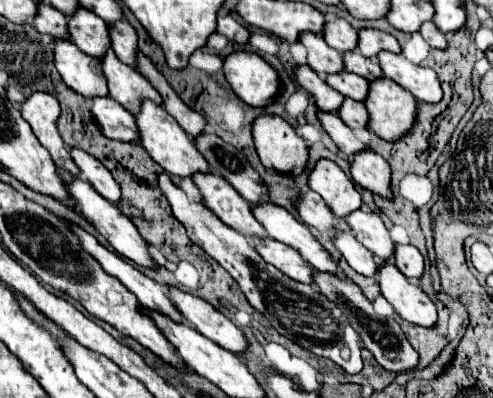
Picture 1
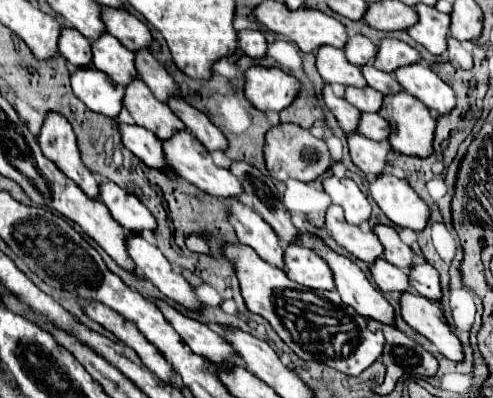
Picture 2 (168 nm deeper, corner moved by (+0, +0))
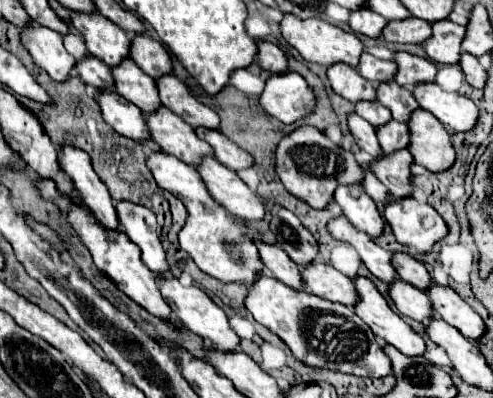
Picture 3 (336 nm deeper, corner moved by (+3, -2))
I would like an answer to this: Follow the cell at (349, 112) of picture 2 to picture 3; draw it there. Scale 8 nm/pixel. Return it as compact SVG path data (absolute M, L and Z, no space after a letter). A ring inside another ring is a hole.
M351 114L351 116L349 116L349 128L351 128L351 134L353 134L357 146L359 146L361 150L369 152L369 154L373 156L373 160L385 156L383 150L381 150L381 146L379 146L379 142L377 142L375 128L373 128L367 120L363 120L363 118L357 116L357 114Z

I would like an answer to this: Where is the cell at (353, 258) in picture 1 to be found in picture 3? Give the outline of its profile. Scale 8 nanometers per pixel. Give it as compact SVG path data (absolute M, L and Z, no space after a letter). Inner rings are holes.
M403 280L393 282L391 290L389 290L397 310L417 322L427 322L431 318L435 318L435 310L429 302L429 296L423 290L417 290L413 286L409 286Z

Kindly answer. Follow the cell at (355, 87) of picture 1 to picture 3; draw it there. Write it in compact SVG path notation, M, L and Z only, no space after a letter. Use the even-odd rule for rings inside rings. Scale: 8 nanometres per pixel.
M357 102L355 104L355 112L361 116L361 118L365 118L365 120L369 120L375 128L377 126L383 126L385 122L389 122L393 116L389 114L389 110L385 110L379 102Z

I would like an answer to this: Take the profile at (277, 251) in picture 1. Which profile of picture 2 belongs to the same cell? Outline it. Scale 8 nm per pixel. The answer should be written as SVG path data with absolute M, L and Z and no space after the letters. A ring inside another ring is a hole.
M292 244L284 250L286 274L306 288L312 290L332 290L334 278L328 264L314 252L300 244Z

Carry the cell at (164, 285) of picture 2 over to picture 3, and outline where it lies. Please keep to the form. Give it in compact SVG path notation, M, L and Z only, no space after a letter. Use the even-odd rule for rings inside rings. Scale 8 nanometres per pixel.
M157 278L157 286L159 286L165 302L171 306L175 318L179 322L183 322L185 328L189 328L191 332L201 336L205 342L209 342L209 346L213 350L239 352L239 336L231 328L229 318L225 316L225 312L217 304L213 304L213 300L201 288L195 288L195 286L185 288L185 286L179 284L177 278Z

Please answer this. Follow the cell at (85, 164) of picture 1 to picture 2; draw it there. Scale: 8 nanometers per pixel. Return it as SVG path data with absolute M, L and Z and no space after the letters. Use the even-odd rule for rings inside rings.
M100 178L100 202L108 206L114 220L118 220L128 232L140 234L156 228L156 220L148 208L134 194L112 184L112 180Z

